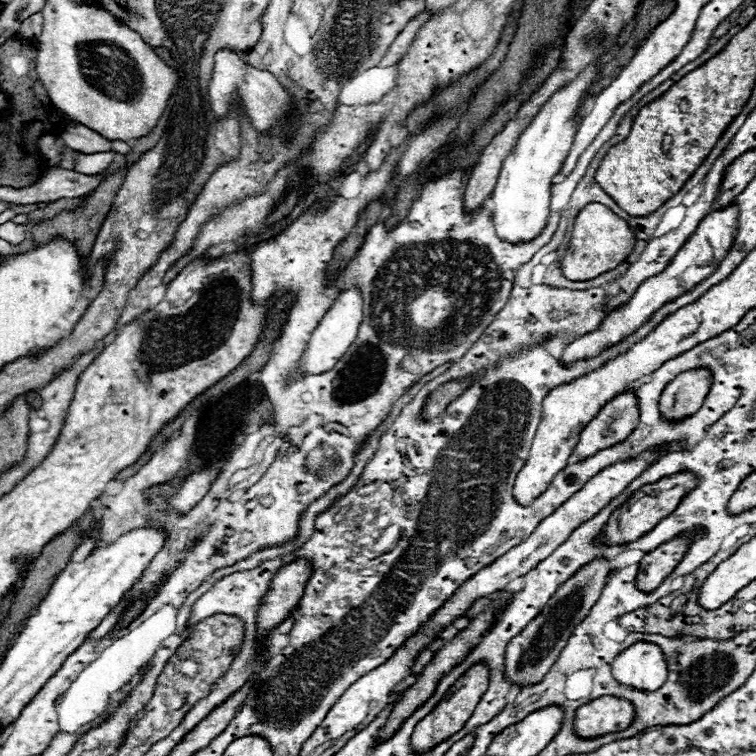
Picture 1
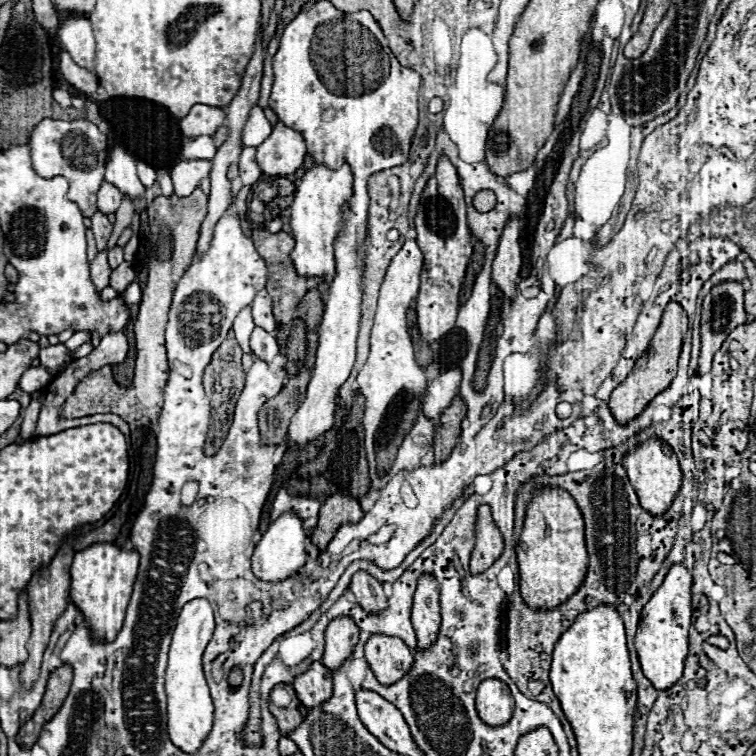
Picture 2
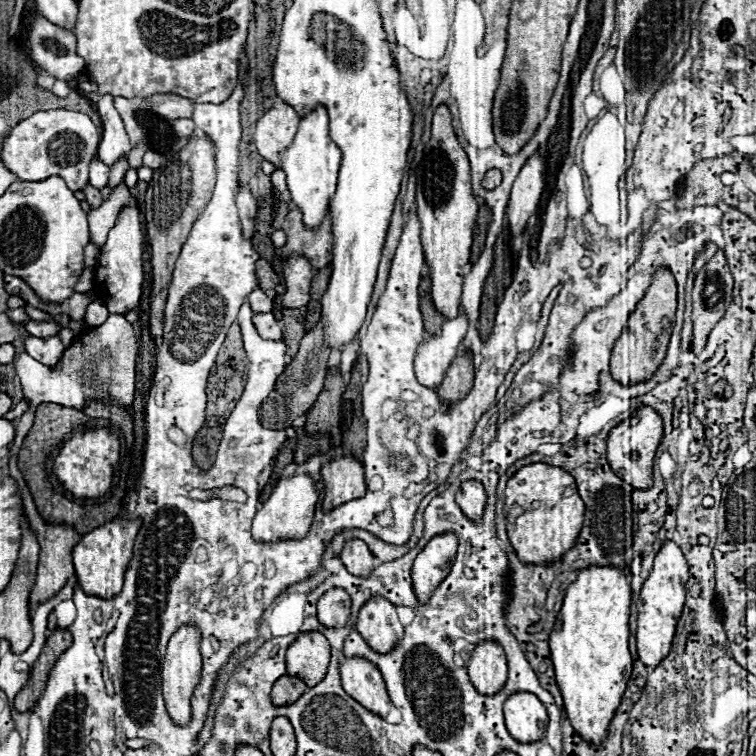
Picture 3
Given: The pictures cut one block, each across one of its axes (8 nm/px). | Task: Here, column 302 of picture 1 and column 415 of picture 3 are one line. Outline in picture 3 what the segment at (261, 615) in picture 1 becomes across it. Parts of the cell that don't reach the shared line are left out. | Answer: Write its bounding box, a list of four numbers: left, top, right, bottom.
[412,532,458,602]

